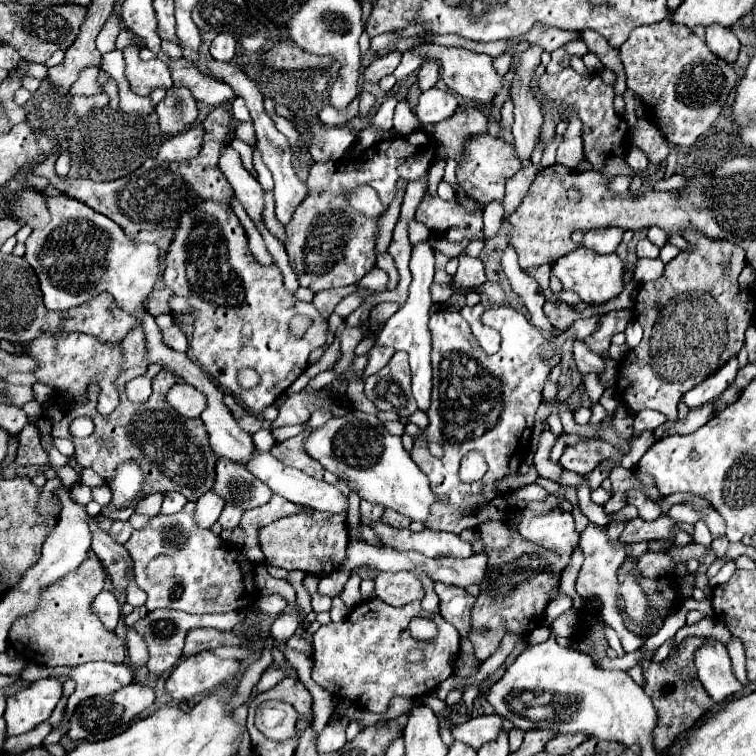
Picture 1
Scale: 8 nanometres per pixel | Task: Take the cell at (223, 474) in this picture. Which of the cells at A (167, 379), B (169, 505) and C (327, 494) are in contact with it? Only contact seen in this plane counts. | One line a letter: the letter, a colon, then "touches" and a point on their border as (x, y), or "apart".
A: touches (215, 472)
B: apart
C: touches (264, 484)

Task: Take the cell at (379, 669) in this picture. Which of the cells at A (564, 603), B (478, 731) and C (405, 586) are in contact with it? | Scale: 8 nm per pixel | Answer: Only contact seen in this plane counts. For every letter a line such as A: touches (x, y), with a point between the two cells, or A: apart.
A: apart
B: apart
C: touches (395, 606)

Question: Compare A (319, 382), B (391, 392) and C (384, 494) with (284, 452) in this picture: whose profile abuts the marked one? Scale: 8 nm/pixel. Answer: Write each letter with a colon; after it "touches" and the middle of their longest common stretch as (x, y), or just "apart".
A: apart
B: apart
C: touches (322, 465)

